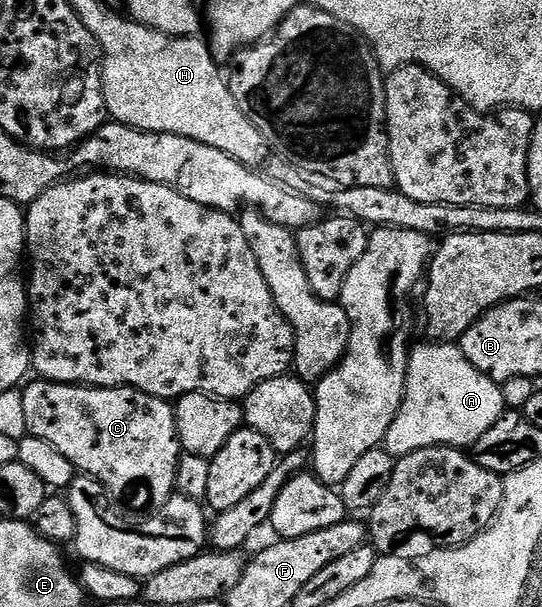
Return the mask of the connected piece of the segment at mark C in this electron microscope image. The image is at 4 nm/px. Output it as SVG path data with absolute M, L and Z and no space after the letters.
M29 381L22 390L27 433L31 437L50 440L50 444L54 444L54 448L58 448L81 475L101 482L113 499L129 511L155 512L173 498L177 493L176 476L180 473L182 451L176 411L169 399L150 396L129 386L71 386L35 381Z

